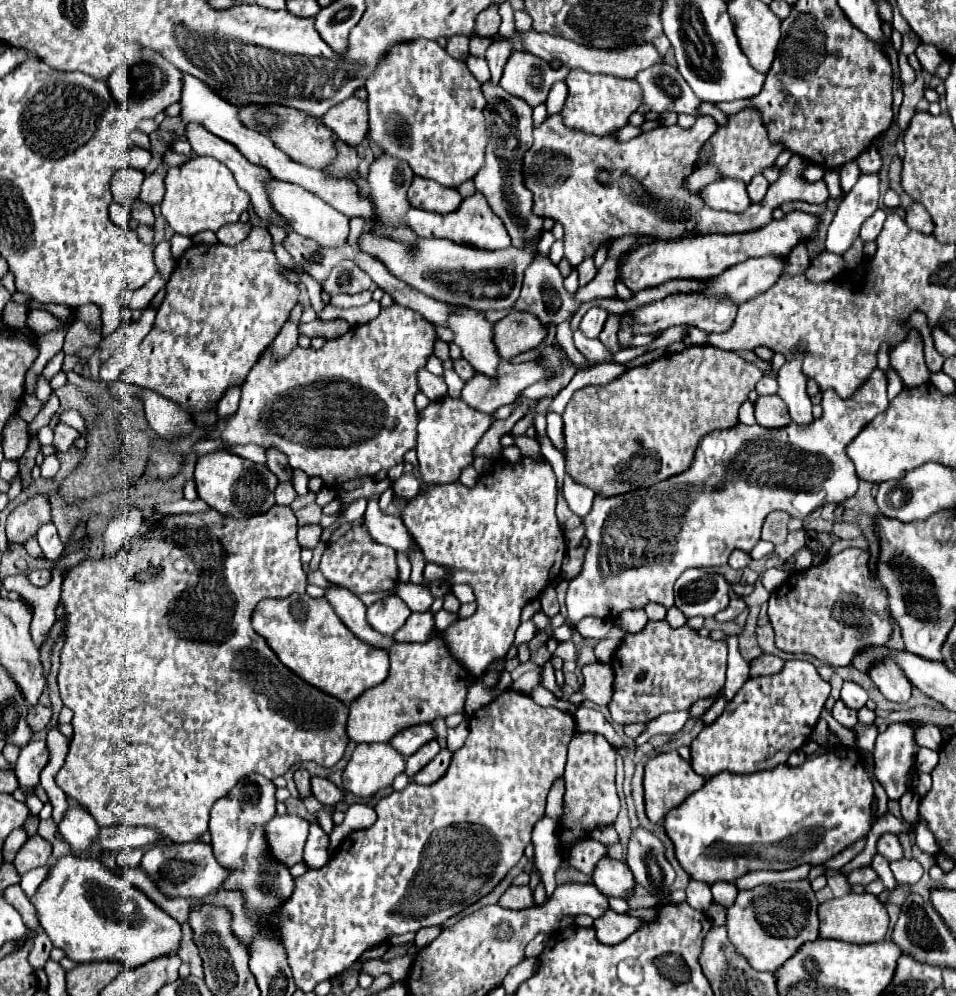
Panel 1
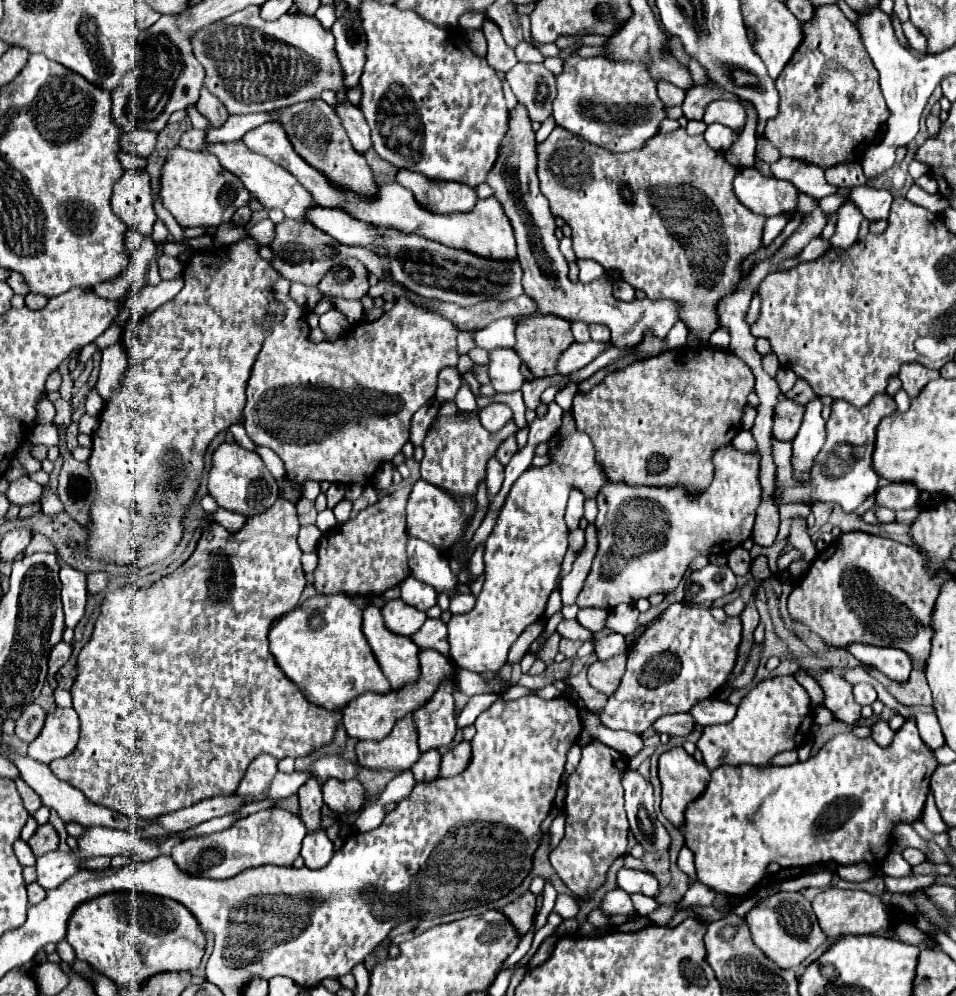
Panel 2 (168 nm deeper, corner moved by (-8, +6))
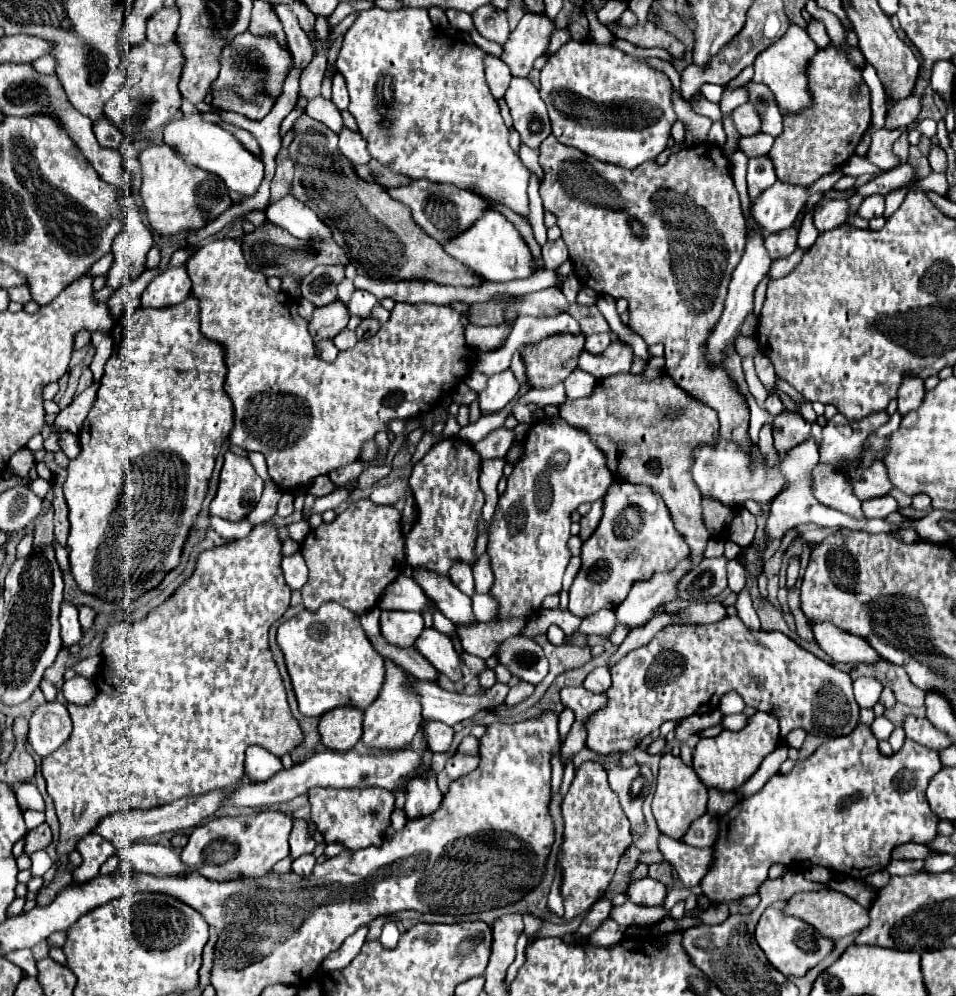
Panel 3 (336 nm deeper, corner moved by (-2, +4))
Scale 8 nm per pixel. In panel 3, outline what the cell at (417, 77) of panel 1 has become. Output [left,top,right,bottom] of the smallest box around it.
[337,7,529,215]

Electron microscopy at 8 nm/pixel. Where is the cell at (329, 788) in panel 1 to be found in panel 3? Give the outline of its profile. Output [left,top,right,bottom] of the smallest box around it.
[309,787,395,849]

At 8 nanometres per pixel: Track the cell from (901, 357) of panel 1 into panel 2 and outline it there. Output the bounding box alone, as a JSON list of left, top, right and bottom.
[899,363,939,397]

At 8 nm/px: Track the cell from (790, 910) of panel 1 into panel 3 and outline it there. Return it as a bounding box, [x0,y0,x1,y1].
[755,907,833,977]

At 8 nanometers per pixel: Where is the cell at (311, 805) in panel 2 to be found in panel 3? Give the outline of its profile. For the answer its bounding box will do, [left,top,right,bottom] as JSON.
[291,817,315,859]

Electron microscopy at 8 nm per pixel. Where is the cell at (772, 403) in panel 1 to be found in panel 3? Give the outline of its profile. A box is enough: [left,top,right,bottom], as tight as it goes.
[773,411,811,453]

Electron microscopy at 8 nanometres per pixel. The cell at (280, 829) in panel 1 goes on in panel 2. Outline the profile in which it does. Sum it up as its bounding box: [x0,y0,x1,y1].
[171,809,305,879]

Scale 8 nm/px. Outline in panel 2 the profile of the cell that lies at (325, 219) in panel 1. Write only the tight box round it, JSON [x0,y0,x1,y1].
[179,129,315,221]

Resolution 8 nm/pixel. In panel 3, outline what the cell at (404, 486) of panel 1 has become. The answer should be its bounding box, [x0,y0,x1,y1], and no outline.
[301,499,407,615]

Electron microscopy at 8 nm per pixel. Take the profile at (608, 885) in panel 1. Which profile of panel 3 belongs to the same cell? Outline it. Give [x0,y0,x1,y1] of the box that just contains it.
[627,877,665,905]

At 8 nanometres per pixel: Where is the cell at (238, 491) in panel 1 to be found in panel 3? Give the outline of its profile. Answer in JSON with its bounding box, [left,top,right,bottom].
[211,451,263,521]

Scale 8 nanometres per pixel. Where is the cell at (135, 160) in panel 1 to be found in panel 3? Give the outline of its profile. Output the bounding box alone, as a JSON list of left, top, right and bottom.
[93,117,125,149]

